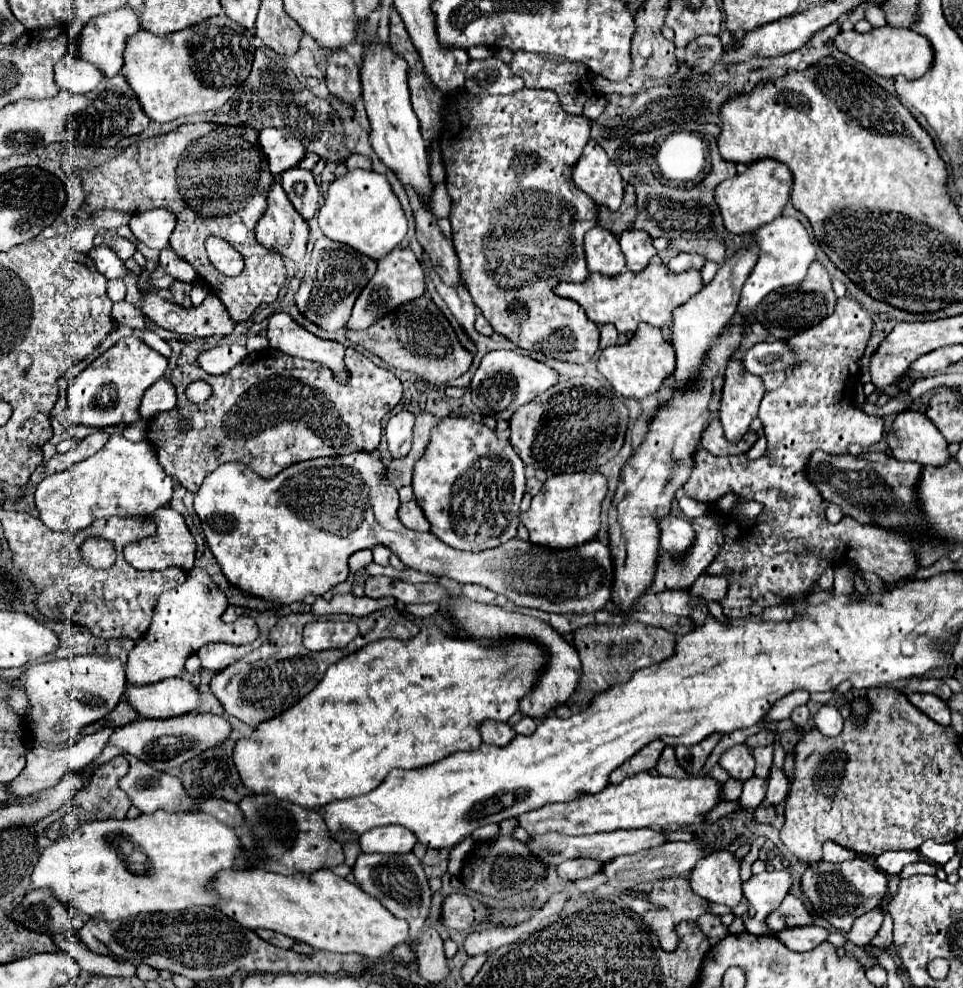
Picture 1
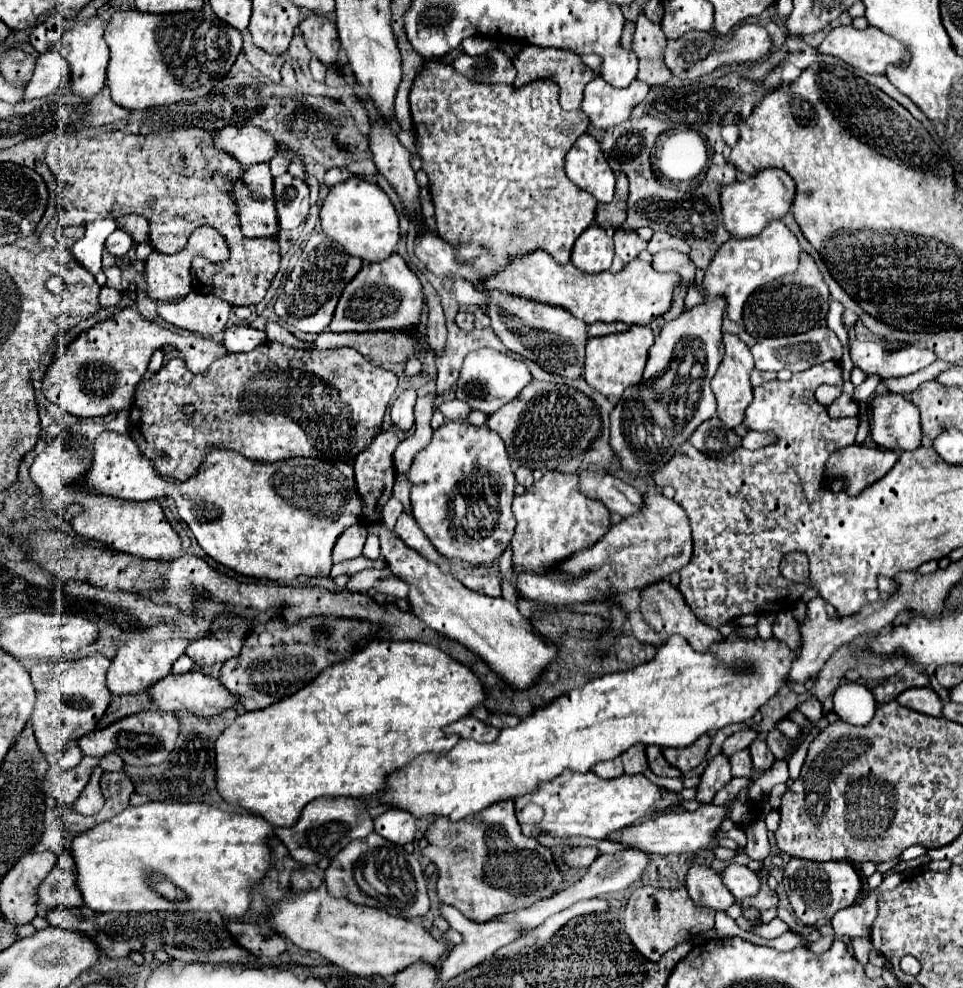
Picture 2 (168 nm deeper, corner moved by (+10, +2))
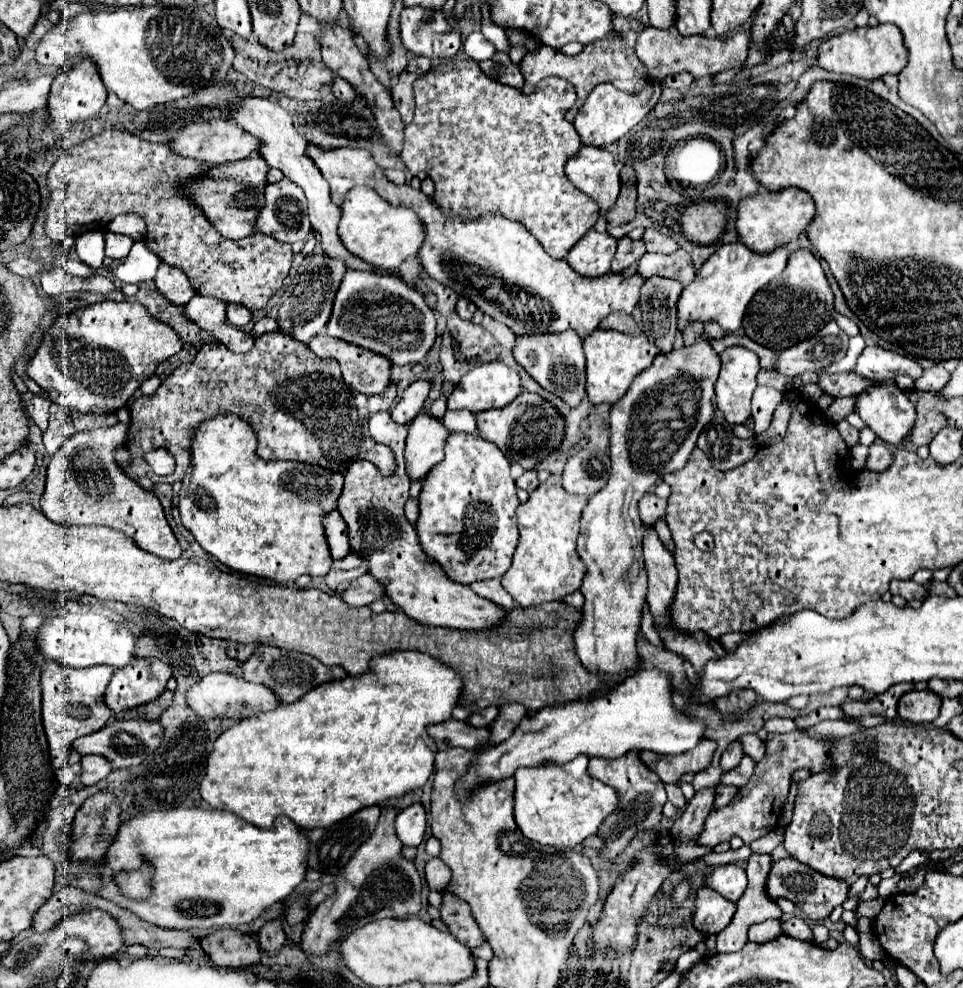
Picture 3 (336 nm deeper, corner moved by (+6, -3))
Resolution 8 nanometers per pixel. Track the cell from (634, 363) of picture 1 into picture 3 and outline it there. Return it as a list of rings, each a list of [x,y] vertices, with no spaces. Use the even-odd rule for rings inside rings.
[[[601,328],[591,332],[583,340],[583,350],[587,358],[587,398],[593,404],[601,402],[615,404],[627,392],[633,378],[645,368],[649,368],[655,356],[661,354],[661,350],[653,342],[645,340],[645,334],[629,336],[617,330],[601,330]]]

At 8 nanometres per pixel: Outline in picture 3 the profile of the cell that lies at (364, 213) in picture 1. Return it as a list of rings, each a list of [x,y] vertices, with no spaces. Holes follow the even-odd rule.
[[[353,188],[341,206],[343,216],[339,222],[339,236],[345,248],[357,258],[377,268],[399,268],[409,256],[415,256],[425,240],[425,224],[411,208],[389,204],[371,188]]]

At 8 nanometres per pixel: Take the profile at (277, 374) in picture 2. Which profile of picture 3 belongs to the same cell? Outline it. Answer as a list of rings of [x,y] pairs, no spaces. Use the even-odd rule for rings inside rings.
[[[267,332],[255,340],[255,346],[245,354],[233,354],[219,342],[207,342],[201,346],[201,356],[189,364],[181,364],[177,370],[173,370],[171,376],[167,376],[159,390],[153,396],[141,396],[131,404],[131,424],[127,434],[125,448],[131,454],[131,460],[127,464],[127,472],[133,478],[149,478],[153,484],[157,482],[181,482],[183,474],[189,466],[189,444],[191,444],[191,432],[193,428],[217,412],[237,412],[245,420],[251,420],[251,426],[259,438],[257,454],[263,460],[297,460],[307,464],[317,464],[333,472],[345,472],[349,464],[357,460],[369,460],[385,478],[391,478],[395,474],[397,464],[393,462],[393,450],[387,446],[375,442],[369,436],[369,416],[379,410],[389,410],[397,392],[395,386],[389,384],[389,388],[375,396],[365,396],[361,392],[355,392],[345,384],[341,378],[339,364],[335,360],[325,360],[315,356],[305,344],[297,344],[293,338],[279,334],[279,332]],[[157,448],[165,448],[177,462],[177,468],[169,476],[157,476],[151,466],[145,460],[145,454]]]

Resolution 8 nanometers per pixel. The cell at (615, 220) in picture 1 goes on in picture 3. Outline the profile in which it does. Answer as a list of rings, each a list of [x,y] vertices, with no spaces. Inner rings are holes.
[[[631,164],[621,168],[621,194],[611,210],[607,210],[605,220],[609,226],[623,226],[635,218],[635,202],[637,202],[637,178]]]

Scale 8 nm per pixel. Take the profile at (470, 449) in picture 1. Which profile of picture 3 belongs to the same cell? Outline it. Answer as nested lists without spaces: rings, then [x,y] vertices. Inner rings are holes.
[[[451,434],[445,444],[445,458],[433,466],[423,482],[423,490],[419,494],[419,520],[415,522],[419,544],[423,552],[435,560],[445,574],[459,584],[473,584],[477,580],[501,578],[511,566],[513,552],[519,540],[515,510],[519,506],[515,480],[509,474],[509,460],[505,454],[487,440],[471,434]]]

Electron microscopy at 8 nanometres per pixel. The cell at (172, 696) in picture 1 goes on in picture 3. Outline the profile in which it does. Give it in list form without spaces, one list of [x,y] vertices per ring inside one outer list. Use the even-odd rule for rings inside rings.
[[[213,672],[213,674],[201,678],[201,682],[197,682],[195,686],[189,688],[187,704],[201,718],[215,718],[217,716],[217,718],[241,720],[241,718],[255,716],[263,710],[273,710],[281,704],[281,700],[275,696],[275,692],[271,688],[267,688],[263,684],[247,682],[247,680],[243,680],[235,674],[229,674],[229,672]]]

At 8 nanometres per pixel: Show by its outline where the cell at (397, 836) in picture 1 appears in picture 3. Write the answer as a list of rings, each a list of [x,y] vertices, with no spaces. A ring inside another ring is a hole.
[[[417,802],[403,808],[395,820],[395,826],[397,826],[397,836],[403,840],[405,846],[419,846],[423,842],[427,826],[423,804]]]

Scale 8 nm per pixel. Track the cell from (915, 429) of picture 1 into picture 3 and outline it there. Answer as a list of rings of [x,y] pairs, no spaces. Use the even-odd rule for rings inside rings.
[[[883,382],[883,384],[869,386],[863,394],[857,394],[855,396],[855,412],[887,444],[899,444],[903,438],[907,438],[909,428],[913,428],[913,420],[917,416],[907,392],[903,392],[893,382]]]

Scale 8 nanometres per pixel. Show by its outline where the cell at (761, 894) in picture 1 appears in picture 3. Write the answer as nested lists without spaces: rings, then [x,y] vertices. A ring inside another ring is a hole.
[[[737,864],[717,866],[709,876],[705,876],[705,886],[719,892],[725,900],[737,902],[747,888],[747,876]]]

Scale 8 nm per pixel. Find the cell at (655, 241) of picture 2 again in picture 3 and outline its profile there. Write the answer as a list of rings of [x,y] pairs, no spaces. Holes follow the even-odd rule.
[[[645,228],[643,232],[643,242],[647,246],[647,252],[657,252],[657,254],[673,254],[679,250],[677,242],[665,234],[661,234],[655,228]]]

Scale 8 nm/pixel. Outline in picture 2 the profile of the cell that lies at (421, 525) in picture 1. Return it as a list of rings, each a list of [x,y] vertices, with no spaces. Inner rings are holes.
[[[398,474],[396,476],[396,481],[393,487],[393,496],[403,503],[403,511],[405,511],[407,515],[411,515],[411,503],[409,503],[409,497],[412,486],[411,482],[408,479],[405,479],[405,475]]]

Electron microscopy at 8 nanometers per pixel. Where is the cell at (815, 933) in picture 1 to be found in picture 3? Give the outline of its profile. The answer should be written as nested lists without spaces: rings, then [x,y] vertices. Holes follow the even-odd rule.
[[[769,920],[769,922],[761,922],[761,924],[753,924],[749,928],[749,940],[751,942],[765,942],[771,940],[773,936],[781,934],[781,924],[779,920]]]

